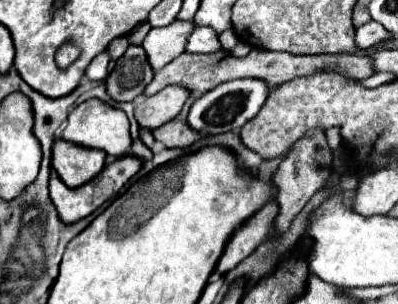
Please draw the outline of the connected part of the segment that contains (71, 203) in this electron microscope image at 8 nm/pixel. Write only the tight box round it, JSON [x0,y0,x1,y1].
[50,155,144,223]

